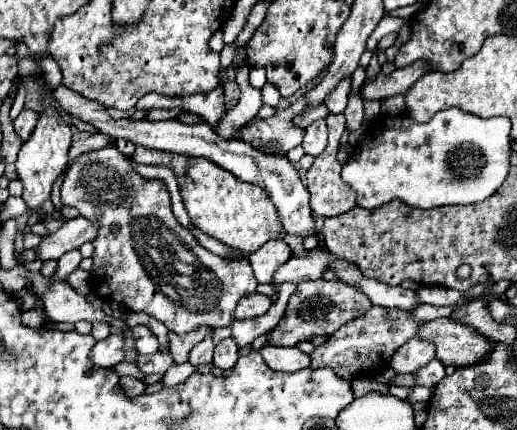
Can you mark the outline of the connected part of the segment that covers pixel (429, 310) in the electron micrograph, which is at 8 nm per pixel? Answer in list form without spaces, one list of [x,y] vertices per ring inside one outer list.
[[[459,303],[455,305],[445,305],[445,307],[437,307],[437,305],[419,305],[413,315],[417,321],[433,321],[433,319],[439,319],[439,317],[449,317],[451,311],[459,307]]]

